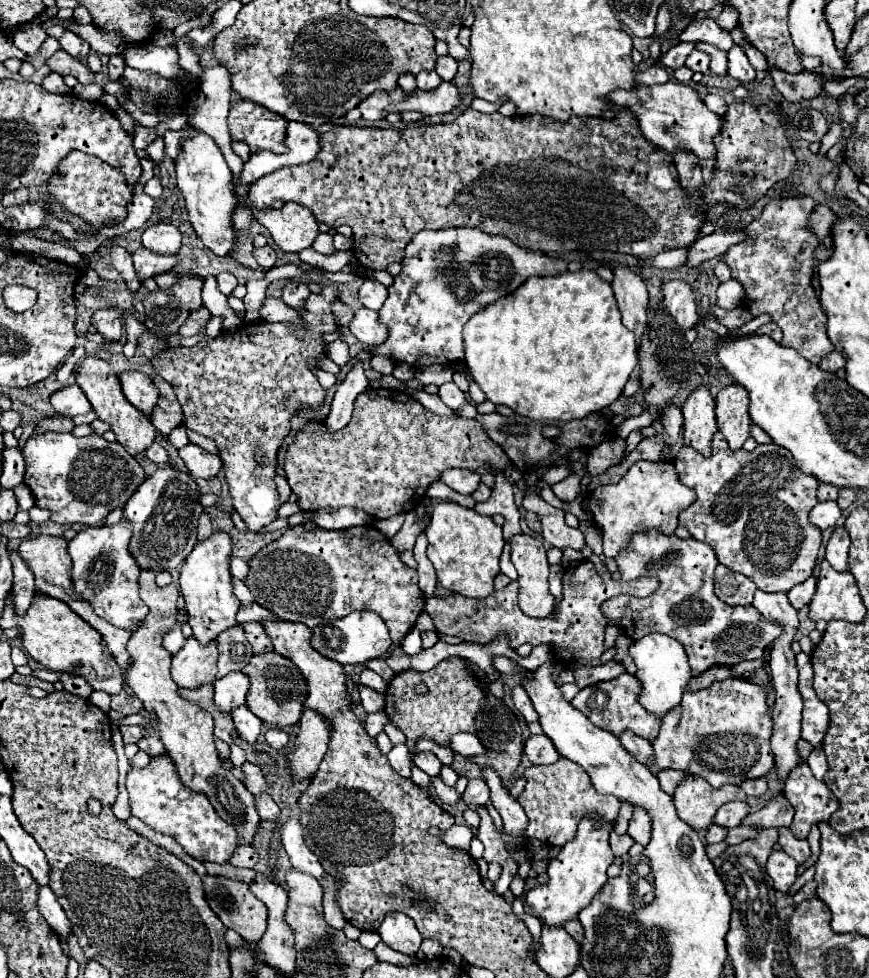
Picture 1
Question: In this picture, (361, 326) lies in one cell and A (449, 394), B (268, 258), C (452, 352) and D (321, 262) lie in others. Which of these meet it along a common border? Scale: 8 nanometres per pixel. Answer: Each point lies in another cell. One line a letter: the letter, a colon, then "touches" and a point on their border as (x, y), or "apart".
A: apart
B: apart
C: touches (386, 331)
D: apart

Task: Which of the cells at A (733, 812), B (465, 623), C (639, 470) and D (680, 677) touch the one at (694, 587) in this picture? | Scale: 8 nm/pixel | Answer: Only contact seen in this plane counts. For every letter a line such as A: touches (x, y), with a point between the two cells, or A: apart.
A: apart
B: touches (630, 594)
C: touches (640, 534)
D: touches (675, 639)

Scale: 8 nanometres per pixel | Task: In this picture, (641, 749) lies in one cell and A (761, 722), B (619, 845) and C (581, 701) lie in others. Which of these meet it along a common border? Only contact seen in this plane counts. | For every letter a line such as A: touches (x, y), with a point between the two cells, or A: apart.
A: touches (654, 754)
B: apart
C: touches (636, 735)

